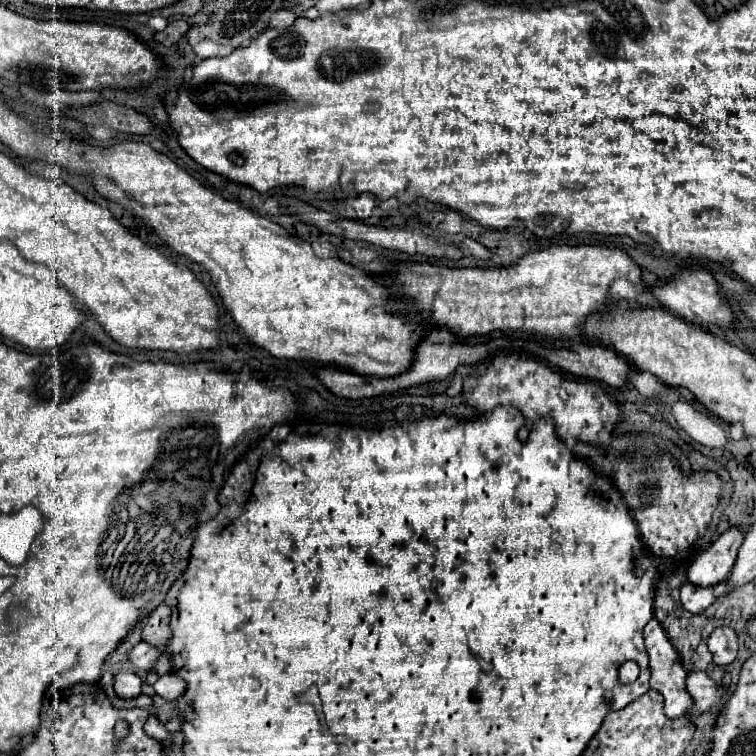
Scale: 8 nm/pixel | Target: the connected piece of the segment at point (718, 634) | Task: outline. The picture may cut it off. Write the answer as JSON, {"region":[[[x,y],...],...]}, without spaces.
{"region":[[[729,627],[715,629],[709,637],[709,649],[717,665],[729,665],[737,657],[737,635]]]}

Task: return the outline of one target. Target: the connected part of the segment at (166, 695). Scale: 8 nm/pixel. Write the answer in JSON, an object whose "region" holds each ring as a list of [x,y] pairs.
{"region":[[[163,675],[163,677],[159,677],[157,679],[157,683],[155,683],[155,693],[157,695],[161,695],[163,699],[167,699],[167,701],[171,701],[171,699],[175,699],[175,697],[179,697],[179,693],[183,693],[183,681],[179,681],[175,675]]]}

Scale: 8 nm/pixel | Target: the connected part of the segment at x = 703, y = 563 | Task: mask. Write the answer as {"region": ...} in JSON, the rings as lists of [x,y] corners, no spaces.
{"region":[[[729,527],[725,533],[719,535],[717,541],[713,541],[707,549],[699,551],[685,563],[687,581],[701,587],[725,583],[737,561],[737,551],[743,539],[745,533],[739,527]]]}

